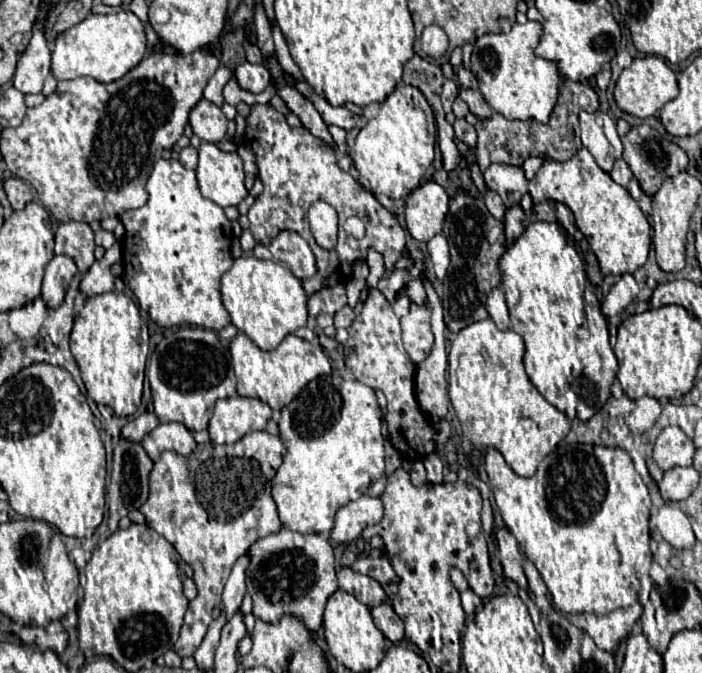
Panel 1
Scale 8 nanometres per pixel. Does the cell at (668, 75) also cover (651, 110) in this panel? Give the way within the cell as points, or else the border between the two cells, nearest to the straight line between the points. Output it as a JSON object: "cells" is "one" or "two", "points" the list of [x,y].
{"cells":"one","points":[[668,88],[652,93]]}

